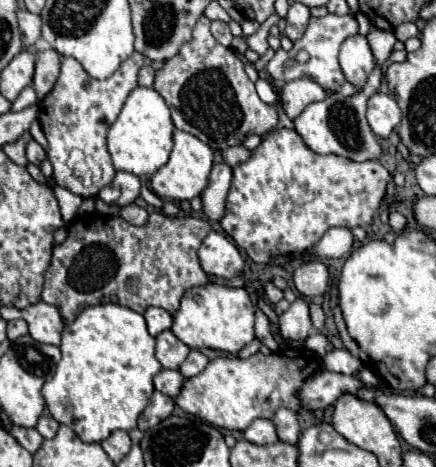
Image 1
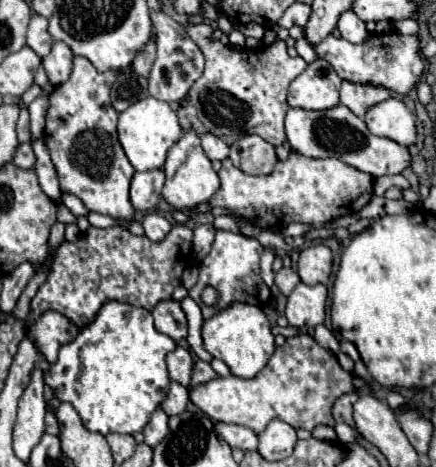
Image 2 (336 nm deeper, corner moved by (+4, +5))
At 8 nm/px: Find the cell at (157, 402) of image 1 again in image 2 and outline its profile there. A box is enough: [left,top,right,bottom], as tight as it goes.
[142,407,168,447]

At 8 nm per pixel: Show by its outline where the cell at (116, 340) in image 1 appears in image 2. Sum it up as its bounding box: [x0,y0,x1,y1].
[44,301,176,435]

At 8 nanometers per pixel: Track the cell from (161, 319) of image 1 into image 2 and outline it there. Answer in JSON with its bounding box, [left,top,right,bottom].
[152,299,188,341]

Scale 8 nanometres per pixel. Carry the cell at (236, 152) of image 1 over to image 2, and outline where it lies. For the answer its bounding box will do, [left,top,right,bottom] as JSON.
[230,135,278,175]

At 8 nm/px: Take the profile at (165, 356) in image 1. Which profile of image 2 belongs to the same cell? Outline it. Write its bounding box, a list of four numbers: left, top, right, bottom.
[168,347,192,387]

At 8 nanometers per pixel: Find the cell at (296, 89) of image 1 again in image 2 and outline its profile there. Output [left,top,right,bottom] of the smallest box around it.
[288,59,342,111]

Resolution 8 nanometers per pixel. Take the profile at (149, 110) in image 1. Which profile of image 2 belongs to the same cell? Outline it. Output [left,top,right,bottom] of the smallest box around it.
[118,97,182,171]

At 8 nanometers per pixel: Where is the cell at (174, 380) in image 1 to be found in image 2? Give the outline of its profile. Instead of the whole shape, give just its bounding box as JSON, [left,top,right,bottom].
[162,381,190,417]

